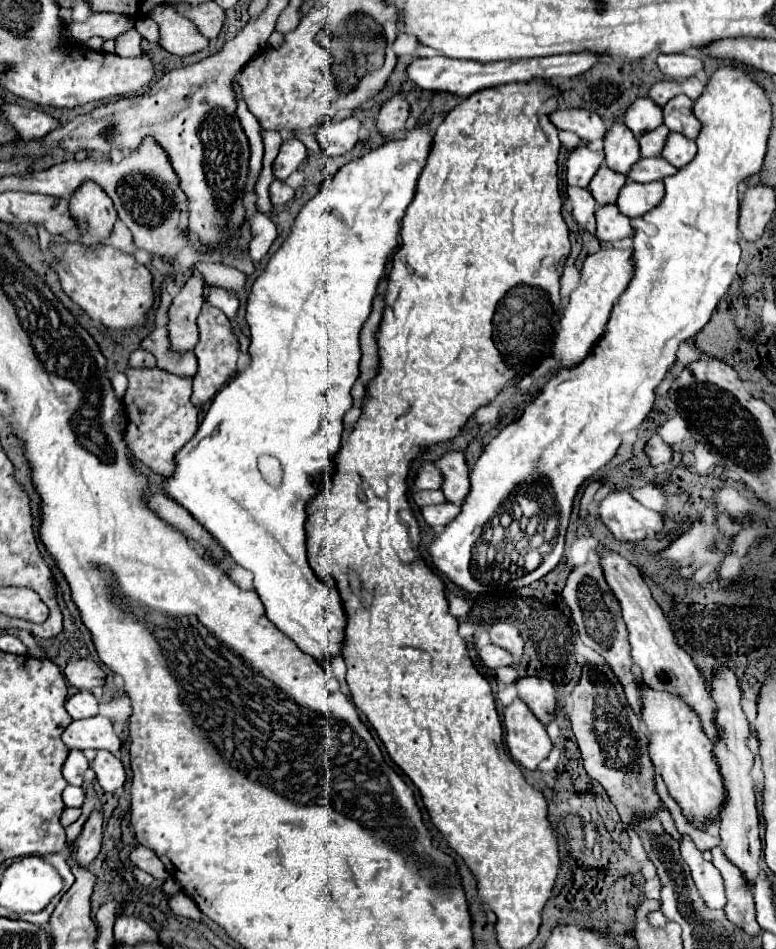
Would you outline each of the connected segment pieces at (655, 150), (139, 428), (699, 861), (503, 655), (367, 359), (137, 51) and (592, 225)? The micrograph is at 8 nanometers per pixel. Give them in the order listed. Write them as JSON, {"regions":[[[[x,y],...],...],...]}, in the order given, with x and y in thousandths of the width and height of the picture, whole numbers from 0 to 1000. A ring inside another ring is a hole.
{"regions":[[[[851,132],[848,136],[835,138],[832,142],[827,142],[822,146],[822,151],[825,151],[825,163],[827,165],[845,165],[845,163],[851,163],[853,157],[856,157],[856,149],[858,149],[861,140],[863,140],[863,136],[858,132]]],[[[165,387],[162,397],[165,397],[165,410],[157,420],[162,429],[162,437],[165,437],[162,467],[168,469],[178,486],[183,486],[198,498],[219,503],[227,494],[224,479],[255,454],[258,431],[245,423],[247,397],[222,395],[204,387],[196,387],[196,389]]],[[[884,880],[879,884],[876,890],[879,903],[889,914],[894,933],[899,937],[899,941],[905,943],[910,956],[915,958],[933,958],[936,954],[936,943],[933,943],[933,930],[930,930],[930,922],[925,922],[925,916],[905,905],[905,899],[897,895],[894,886]]],[[[626,680],[626,682],[621,682],[619,684],[619,692],[621,692],[624,701],[631,703],[631,705],[662,699],[662,692],[657,692],[655,686],[647,684],[647,682],[642,682],[642,680]]],[[[492,298],[490,300],[490,309],[487,313],[482,315],[482,323],[479,323],[479,330],[474,334],[474,338],[469,340],[469,347],[466,347],[466,353],[464,353],[464,364],[466,364],[466,380],[464,380],[464,401],[472,406],[479,395],[485,393],[482,389],[487,387],[487,366],[485,366],[485,357],[482,357],[482,351],[490,342],[490,336],[492,336],[492,328],[495,328],[495,307],[497,300]]],[[[174,30],[149,40],[148,56],[157,60],[177,60],[184,57],[182,51],[183,38]]],[[[732,197],[732,208],[737,210],[737,220],[740,220],[740,231],[745,233],[745,237],[750,241],[755,241],[758,246],[768,243],[768,233],[765,233],[765,224],[768,224],[768,212],[763,208],[763,203],[758,199],[747,199],[747,197]]]]}

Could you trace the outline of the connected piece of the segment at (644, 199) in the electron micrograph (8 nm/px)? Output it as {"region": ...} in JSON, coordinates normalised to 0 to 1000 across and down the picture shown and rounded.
{"region":[[[807,193],[796,205],[796,220],[809,229],[827,229],[838,220],[843,220],[856,208],[856,193]]]}

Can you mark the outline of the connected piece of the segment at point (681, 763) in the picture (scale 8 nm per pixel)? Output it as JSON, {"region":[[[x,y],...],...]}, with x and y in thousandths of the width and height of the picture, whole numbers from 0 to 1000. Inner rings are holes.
{"region":[[[830,722],[825,724],[825,730],[827,760],[838,770],[838,800],[884,865],[902,876],[912,876],[915,867],[925,863],[925,857],[936,846],[936,831],[918,796],[918,781],[907,774],[899,753],[884,745],[884,739],[876,732],[858,732],[858,728],[843,728]]]}

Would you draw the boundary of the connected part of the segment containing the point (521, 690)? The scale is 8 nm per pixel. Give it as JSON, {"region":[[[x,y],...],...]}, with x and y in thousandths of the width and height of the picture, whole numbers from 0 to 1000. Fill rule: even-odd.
{"region":[[[675,713],[665,718],[668,732],[680,741],[683,749],[693,756],[696,762],[706,764],[716,756],[716,726],[706,715]]]}

